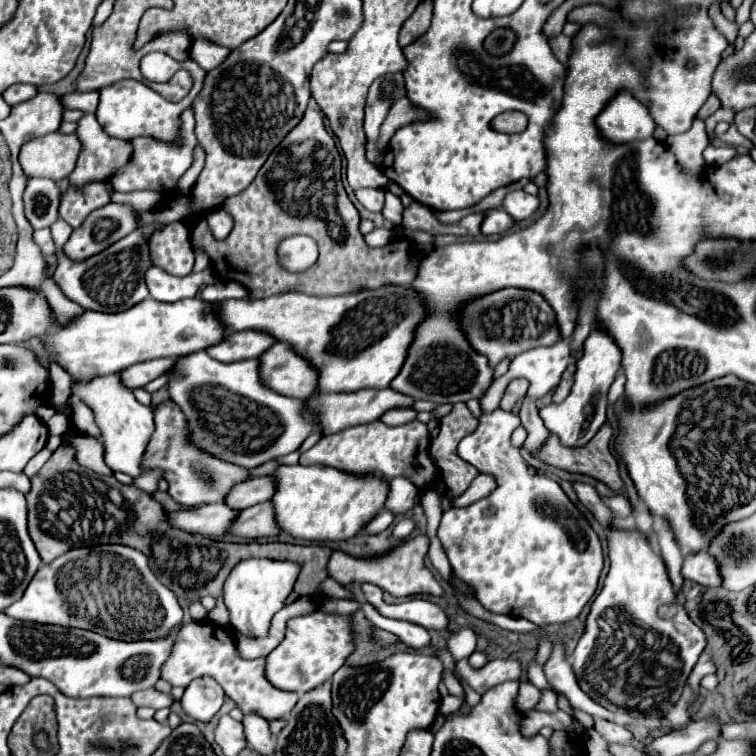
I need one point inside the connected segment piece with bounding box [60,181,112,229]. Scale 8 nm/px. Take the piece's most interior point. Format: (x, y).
(77, 204)

